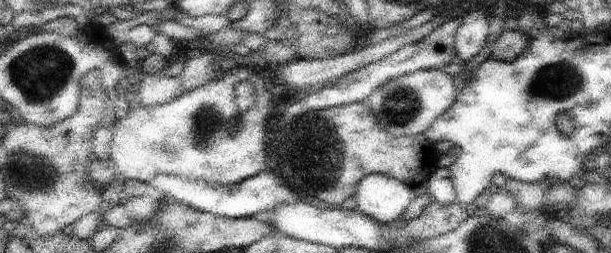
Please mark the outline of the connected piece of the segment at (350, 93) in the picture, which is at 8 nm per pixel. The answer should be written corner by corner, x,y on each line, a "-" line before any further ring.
461,19
446,20
440,27
432,30
426,37
415,41
413,44
401,47
398,51
391,53
381,60
369,63
350,73
343,75
336,83
326,85
324,89
308,95
308,105
312,109
328,109
334,105
351,104
354,102
365,102
382,84
394,78
414,73
418,70
430,68
442,68
450,62
457,61
455,50
455,37
461,24

